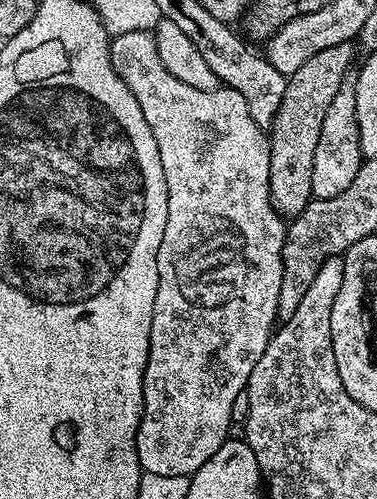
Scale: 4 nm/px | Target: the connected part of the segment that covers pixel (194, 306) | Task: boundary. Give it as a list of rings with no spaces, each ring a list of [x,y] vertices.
[[[125,31],[125,35],[111,37],[111,62],[121,79],[133,91],[137,103],[141,103],[141,111],[145,115],[145,123],[149,123],[149,131],[153,131],[153,139],[157,139],[157,151],[161,155],[161,167],[165,171],[165,187],[169,195],[169,215],[165,223],[165,235],[161,239],[161,247],[157,251],[157,299],[153,303],[153,327],[149,331],[149,359],[143,372],[143,418],[137,431],[137,459],[143,473],[153,475],[177,475],[190,477],[209,459],[213,459],[217,447],[221,447],[229,439],[227,433],[231,429],[231,416],[235,413],[235,400],[244,396],[249,375],[253,375],[253,367],[257,367],[257,359],[265,355],[265,347],[277,328],[279,317],[279,296],[281,295],[281,277],[283,271],[283,244],[287,242],[287,225],[284,218],[273,207],[269,189],[269,155],[271,147],[268,134],[257,123],[253,123],[253,115],[249,115],[249,107],[245,107],[245,99],[236,89],[220,87],[211,93],[197,91],[197,87],[189,87],[189,83],[181,83],[174,75],[169,75],[165,63],[161,63],[161,55],[157,53],[155,34],[151,31]]]

